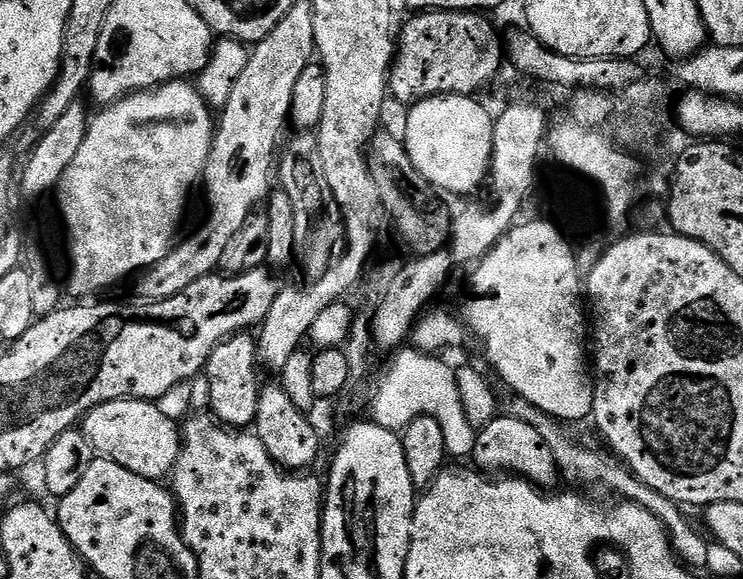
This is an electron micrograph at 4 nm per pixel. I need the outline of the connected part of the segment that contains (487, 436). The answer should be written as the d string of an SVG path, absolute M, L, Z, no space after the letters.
M507 414L497 415L495 420L477 431L470 460L477 469L488 474L511 474L541 490L557 487L557 467L549 446L542 440L542 434L538 434L538 431L534 430L533 426L528 426L525 421L519 421L518 418Z

